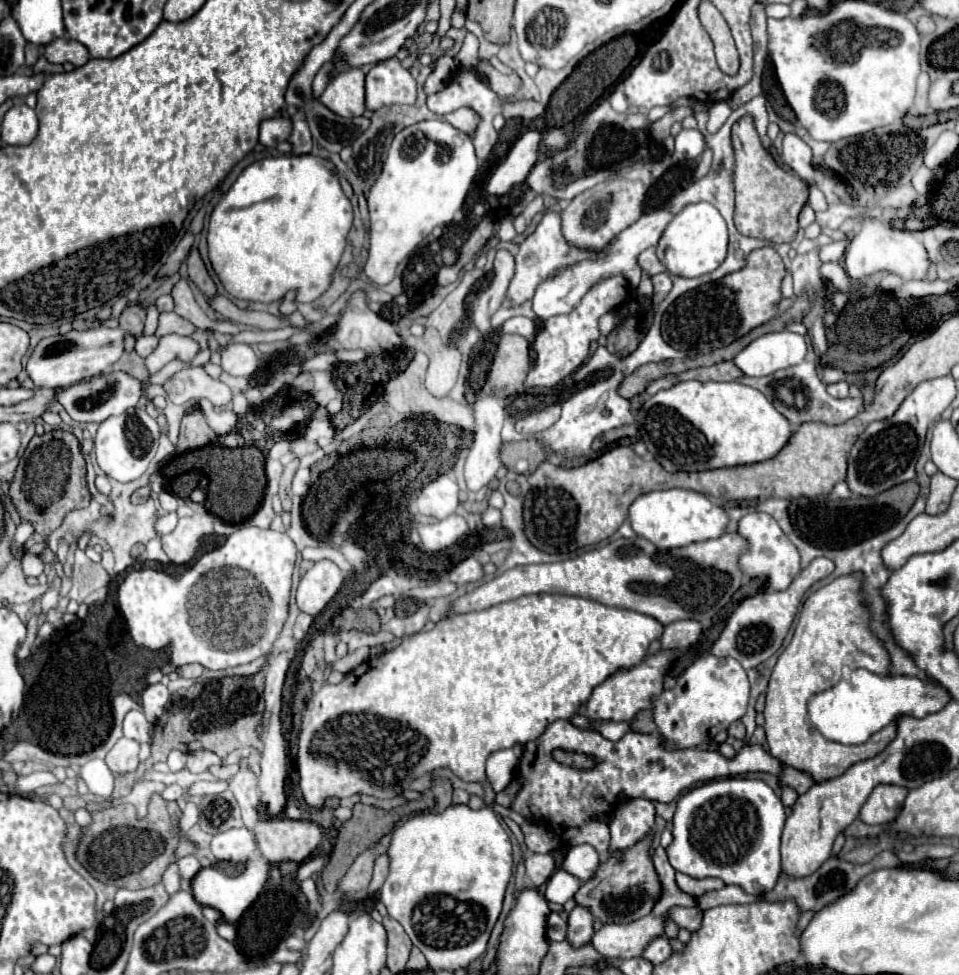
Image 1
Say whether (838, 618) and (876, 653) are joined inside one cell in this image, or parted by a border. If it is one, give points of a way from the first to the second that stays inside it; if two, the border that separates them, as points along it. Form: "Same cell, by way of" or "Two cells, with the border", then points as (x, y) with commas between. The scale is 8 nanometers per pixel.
Same cell, by way of (860, 621)

